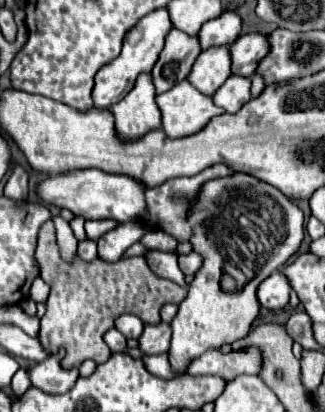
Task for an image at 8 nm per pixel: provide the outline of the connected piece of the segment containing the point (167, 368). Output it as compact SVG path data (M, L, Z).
M168 352L156 354L156 356L144 356L142 360L144 360L144 364L148 366L148 370L150 370L152 374L158 374L158 376L164 378L164 380L170 380L170 378L180 376L180 372L172 370L170 360L168 360Z

